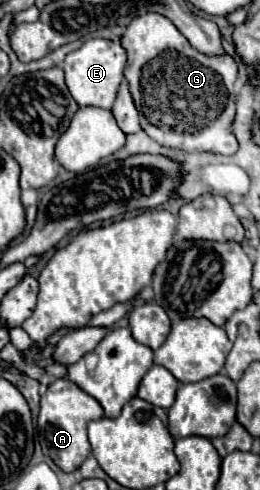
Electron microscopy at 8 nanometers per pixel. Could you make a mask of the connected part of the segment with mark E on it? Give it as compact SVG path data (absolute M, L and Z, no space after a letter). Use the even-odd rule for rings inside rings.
M92 38L84 42L78 50L70 52L64 58L64 72L66 72L66 86L78 106L98 106L98 108L112 108L116 100L116 92L120 82L124 80L124 64L126 52L120 44L104 38Z

